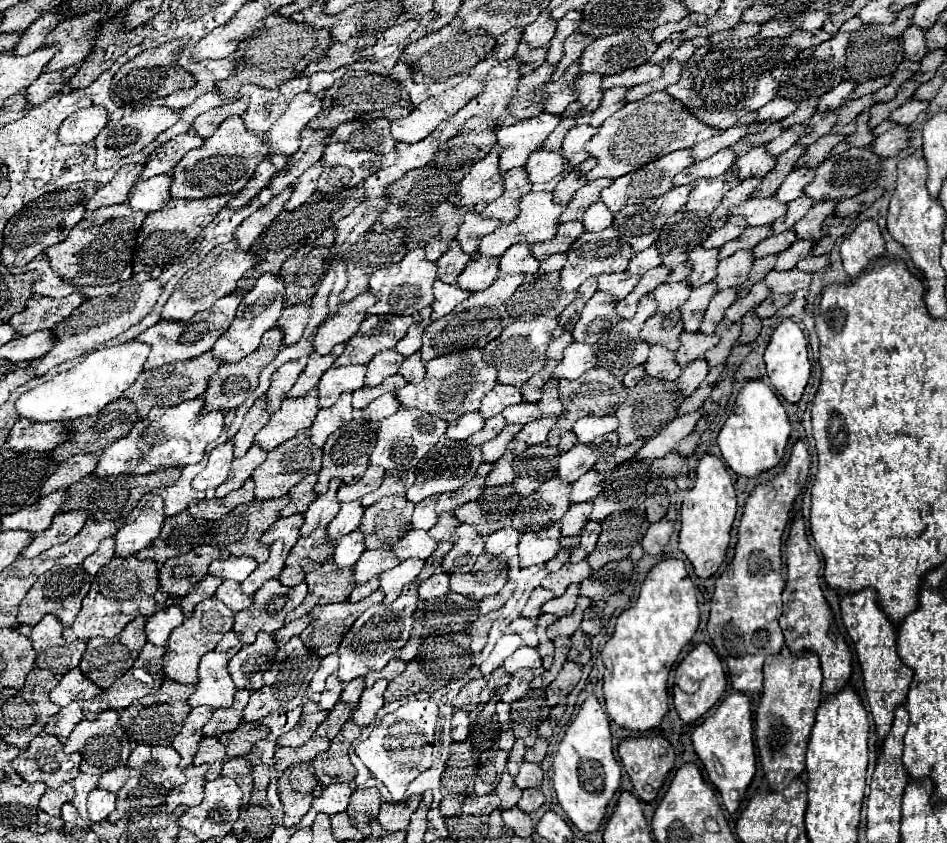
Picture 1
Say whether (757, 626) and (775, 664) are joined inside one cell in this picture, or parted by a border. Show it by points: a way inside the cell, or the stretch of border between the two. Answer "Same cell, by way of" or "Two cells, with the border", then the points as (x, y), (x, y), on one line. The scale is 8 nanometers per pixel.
Two cells, with the border (760, 694), (762, 694), (763, 691), (763, 666), (765, 658), (771, 654), (778, 654), (783, 649), (784, 645)

